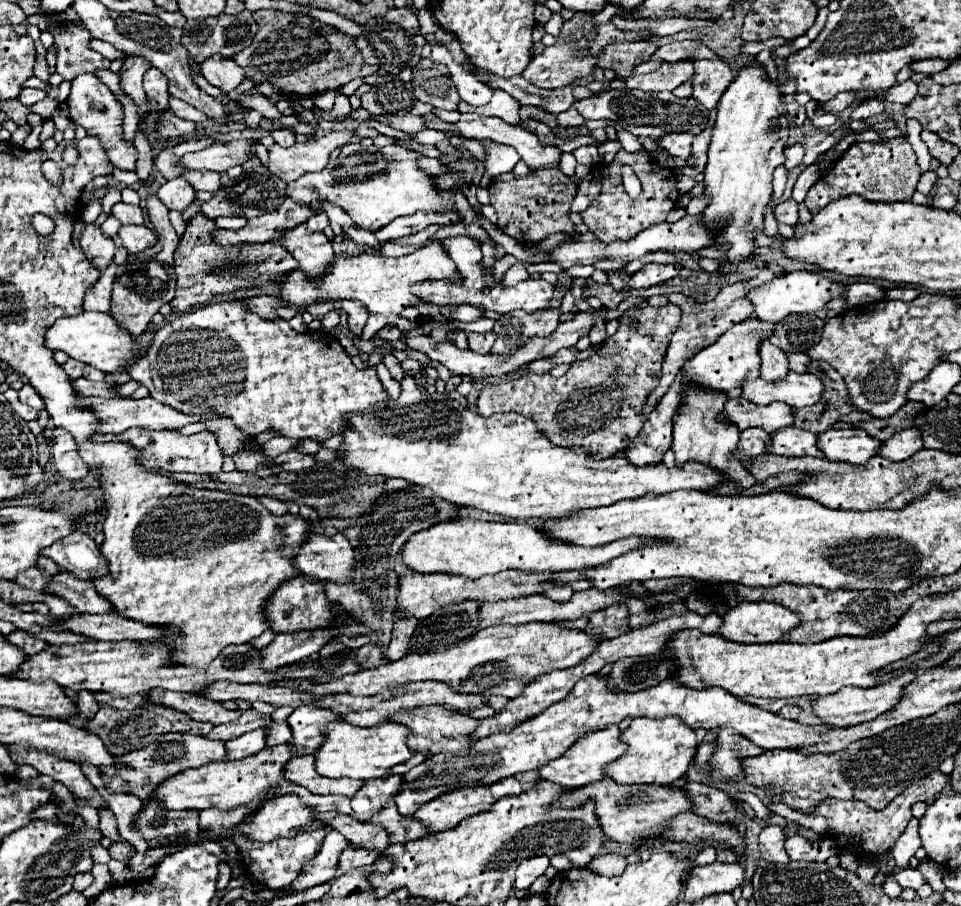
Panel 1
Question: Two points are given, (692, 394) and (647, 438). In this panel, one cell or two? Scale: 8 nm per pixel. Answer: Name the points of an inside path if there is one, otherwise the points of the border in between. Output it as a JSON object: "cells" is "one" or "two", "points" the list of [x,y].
{"cells":"two","points":[[671,448],[673,443],[673,418],[680,404],[679,392],[684,381]]}

